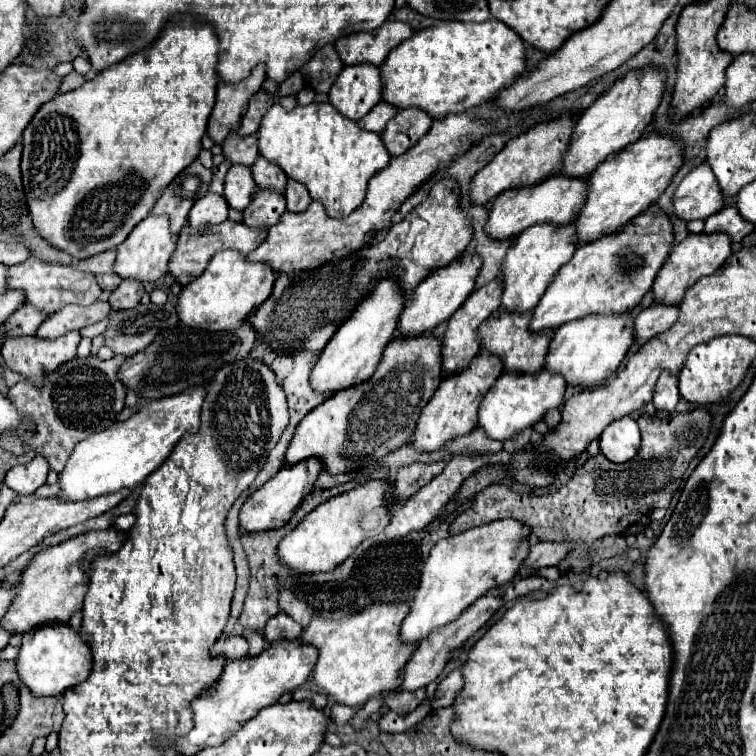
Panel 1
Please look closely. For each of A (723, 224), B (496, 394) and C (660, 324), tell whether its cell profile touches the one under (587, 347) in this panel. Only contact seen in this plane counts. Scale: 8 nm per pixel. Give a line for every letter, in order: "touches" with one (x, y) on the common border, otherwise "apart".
A: apart
B: touches (556, 374)
C: touches (633, 327)

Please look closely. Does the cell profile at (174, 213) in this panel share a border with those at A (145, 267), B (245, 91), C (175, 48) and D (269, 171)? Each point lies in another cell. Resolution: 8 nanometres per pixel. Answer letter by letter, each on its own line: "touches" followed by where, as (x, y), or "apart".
A: touches (169, 221)
B: apart
C: touches (169, 182)
D: apart

